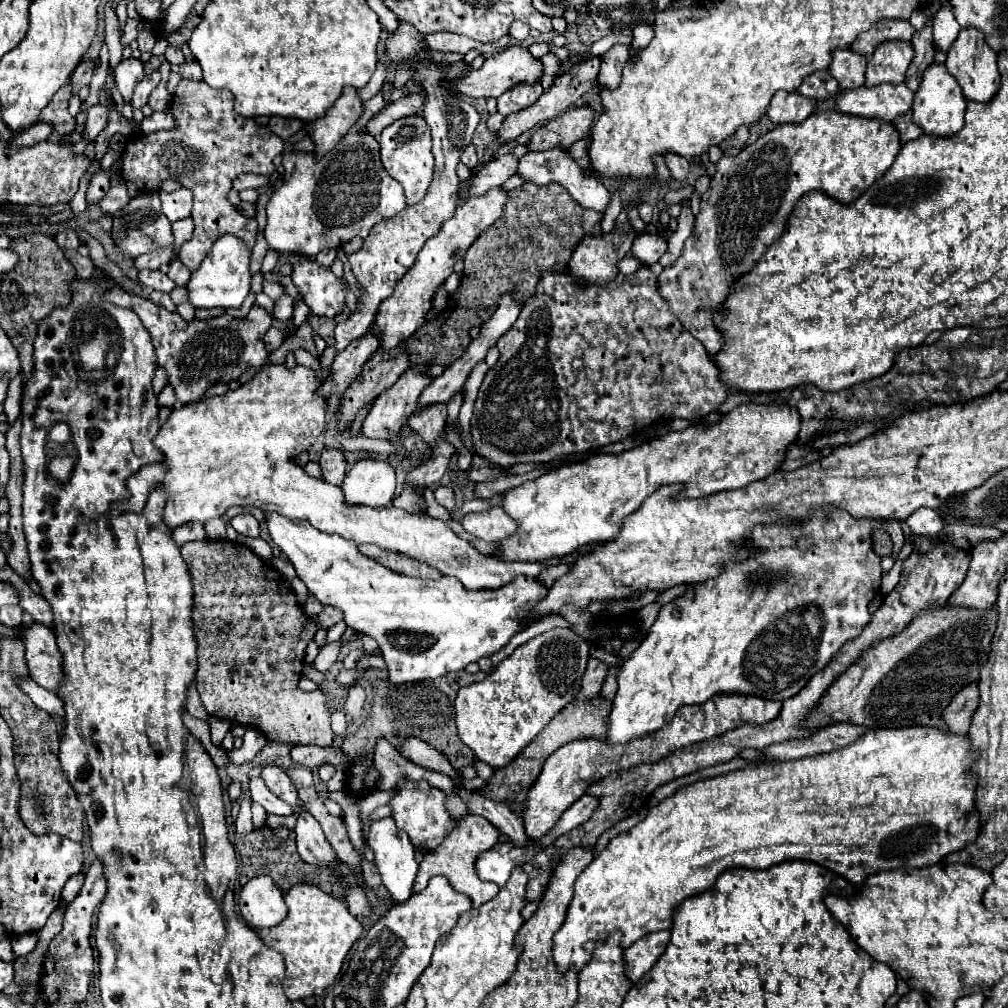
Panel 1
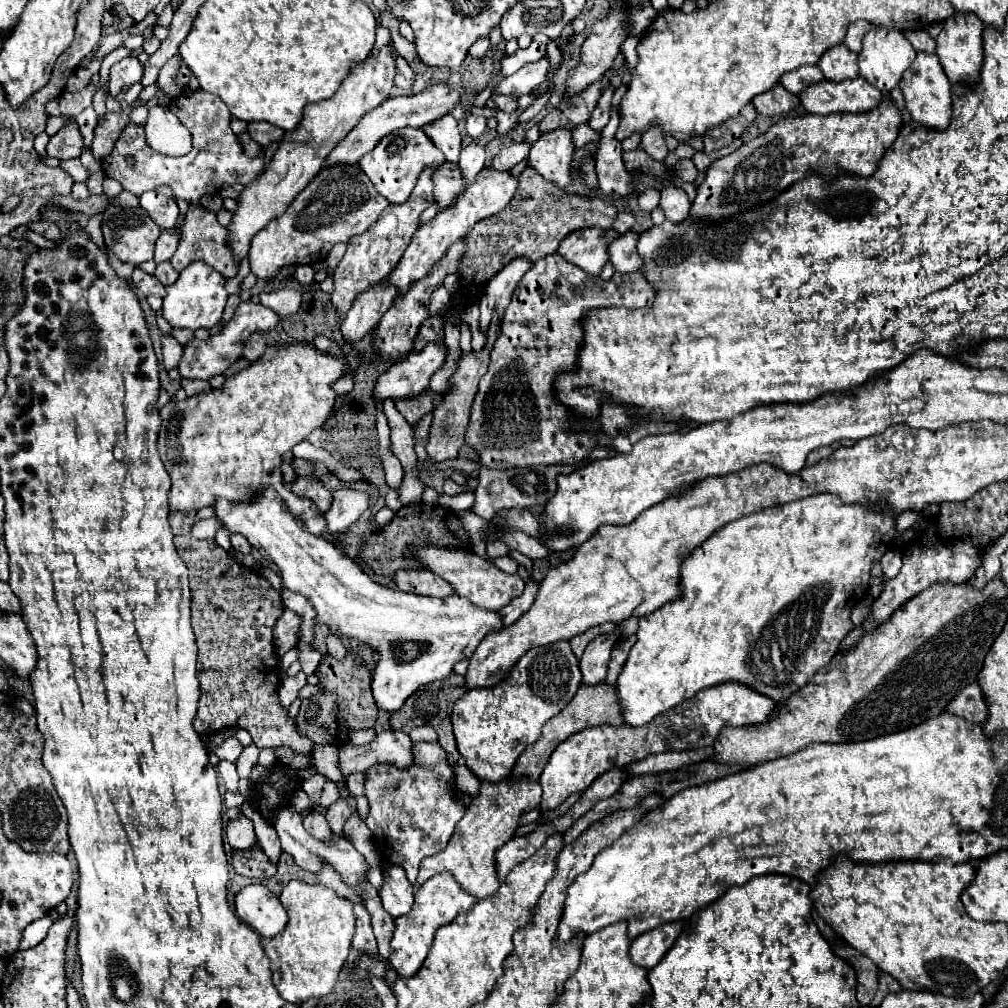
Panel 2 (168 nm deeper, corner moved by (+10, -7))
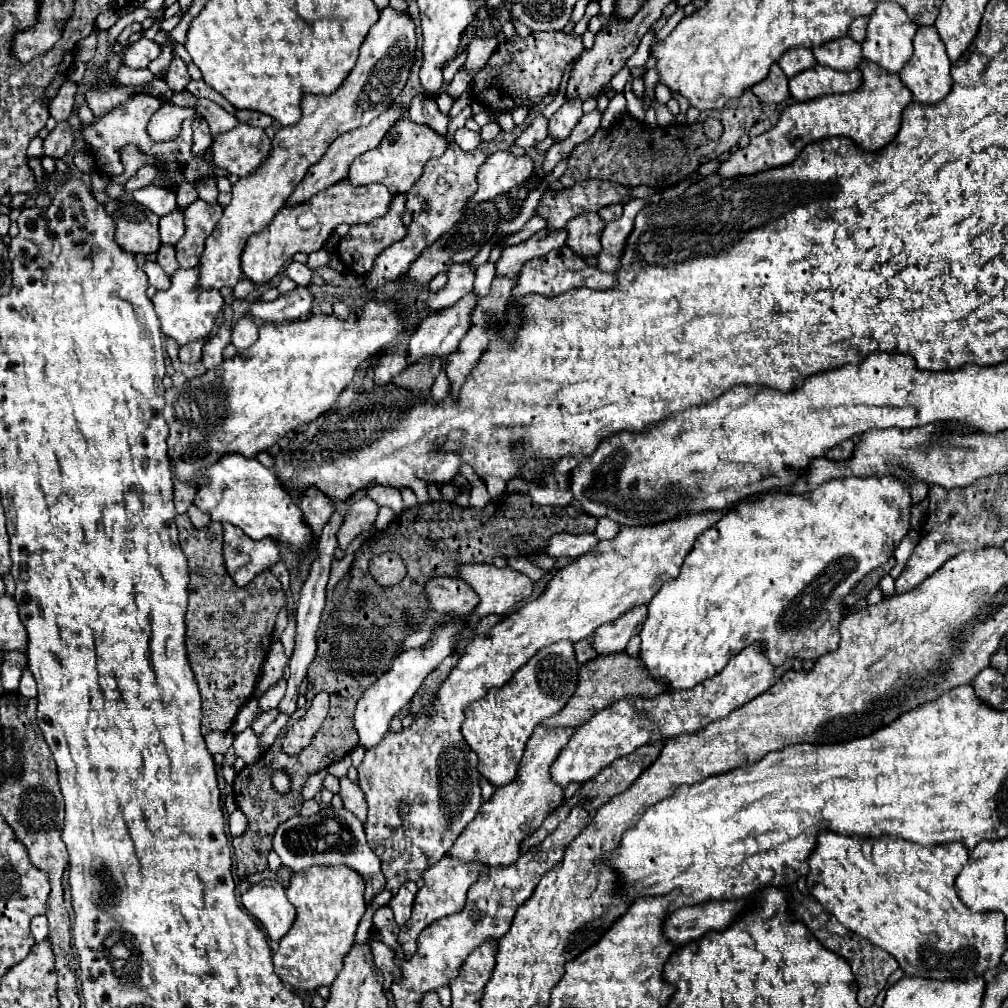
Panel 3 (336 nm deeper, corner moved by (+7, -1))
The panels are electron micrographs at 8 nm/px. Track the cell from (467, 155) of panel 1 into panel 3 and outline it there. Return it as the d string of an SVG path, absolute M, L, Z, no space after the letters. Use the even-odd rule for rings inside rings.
M416 94L412 104L410 104L410 110L408 110L408 116L412 122L416 124L426 124L430 126L436 134L440 134L442 138L446 138L448 134L448 124L450 124L450 116L448 114L442 114L436 100L432 96L426 96L426 94Z

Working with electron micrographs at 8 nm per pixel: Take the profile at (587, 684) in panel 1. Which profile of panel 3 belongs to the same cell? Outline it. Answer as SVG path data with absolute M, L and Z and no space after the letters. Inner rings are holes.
M640 606L636 610L628 610L618 620L596 628L592 636L592 648L596 650L596 654L614 656L618 652L624 652L628 640L640 632L644 624L644 616L646 616L646 606Z

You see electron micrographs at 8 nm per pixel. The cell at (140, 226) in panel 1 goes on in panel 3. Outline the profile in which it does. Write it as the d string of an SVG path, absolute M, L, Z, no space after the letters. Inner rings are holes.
M110 200L108 216L116 224L116 242L132 254L152 254L160 248L158 216L134 200Z

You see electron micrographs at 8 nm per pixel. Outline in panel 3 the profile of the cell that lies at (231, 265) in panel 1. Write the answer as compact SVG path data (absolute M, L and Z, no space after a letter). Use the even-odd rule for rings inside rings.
M180 268L172 278L172 286L168 290L156 292L152 302L156 308L156 314L160 318L160 326L164 336L174 338L178 344L186 344L198 338L206 338L224 306L224 298L220 294L220 290L216 288L200 288L198 280L200 280L200 268L190 268L184 270Z

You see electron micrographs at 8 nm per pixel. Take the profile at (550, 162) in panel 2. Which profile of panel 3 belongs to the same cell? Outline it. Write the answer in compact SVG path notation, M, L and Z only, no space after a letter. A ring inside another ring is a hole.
M566 100L564 106L548 120L548 136L554 138L554 142L562 142L570 136L574 126L582 118L582 100Z

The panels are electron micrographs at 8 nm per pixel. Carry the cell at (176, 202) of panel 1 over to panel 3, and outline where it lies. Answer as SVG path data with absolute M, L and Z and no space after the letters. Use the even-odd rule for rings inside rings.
M146 186L146 188L140 188L140 190L132 192L132 196L138 204L144 204L148 210L152 210L158 216L166 216L166 214L170 214L178 208L176 194L168 192L166 188Z

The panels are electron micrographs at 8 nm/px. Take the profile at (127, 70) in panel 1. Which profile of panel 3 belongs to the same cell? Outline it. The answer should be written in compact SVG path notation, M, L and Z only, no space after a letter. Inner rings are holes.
M140 38L138 42L130 44L128 50L122 56L122 64L128 68L146 68L146 64L150 64L156 56L160 54L160 46L148 38Z

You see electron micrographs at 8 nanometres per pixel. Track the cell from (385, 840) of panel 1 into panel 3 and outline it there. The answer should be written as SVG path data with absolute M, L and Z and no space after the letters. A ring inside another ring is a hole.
M408 880L408 882L392 896L392 900L390 900L390 904L388 904L388 906L392 908L392 912L394 912L396 922L398 922L400 926L402 926L402 924L408 920L408 916L410 916L410 908L412 908L416 890L418 890L416 882Z

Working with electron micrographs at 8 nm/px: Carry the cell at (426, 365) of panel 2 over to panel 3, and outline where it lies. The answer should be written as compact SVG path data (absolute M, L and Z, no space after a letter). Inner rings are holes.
M468 294L466 298L458 300L456 306L444 308L444 310L440 310L440 312L430 314L428 318L424 318L424 320L420 322L420 326L416 328L416 332L412 334L412 338L410 338L406 362L408 362L408 364L416 364L420 358L426 358L426 356L446 358L446 356L450 356L452 352L456 352L458 346L460 346L460 340L462 340L464 334L470 330L474 306L476 306L476 296L474 296L474 294Z

